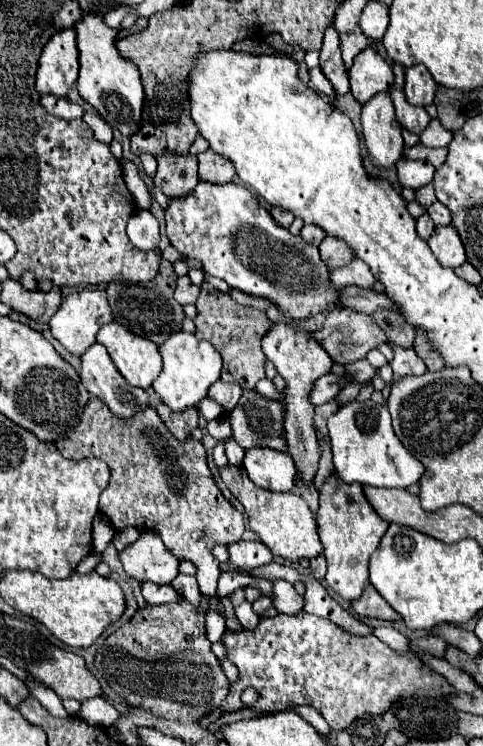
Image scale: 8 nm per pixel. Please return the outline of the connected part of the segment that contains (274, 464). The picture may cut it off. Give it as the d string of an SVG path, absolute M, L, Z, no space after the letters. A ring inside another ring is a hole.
M252 448L246 450L244 468L256 486L264 486L270 492L292 492L296 466L292 456L278 450Z

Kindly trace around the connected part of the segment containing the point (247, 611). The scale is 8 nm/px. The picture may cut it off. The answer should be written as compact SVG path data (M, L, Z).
M242 602L242 604L236 608L236 618L240 620L240 624L242 624L244 628L252 628L252 626L256 626L256 622L260 620L260 616L254 614L250 602Z

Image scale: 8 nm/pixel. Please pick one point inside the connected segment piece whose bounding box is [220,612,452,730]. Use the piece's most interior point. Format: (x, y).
(301, 659)

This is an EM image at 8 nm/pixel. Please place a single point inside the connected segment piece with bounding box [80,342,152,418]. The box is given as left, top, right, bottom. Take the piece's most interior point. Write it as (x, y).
(99, 375)

